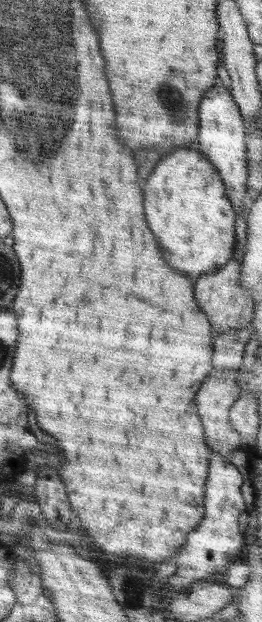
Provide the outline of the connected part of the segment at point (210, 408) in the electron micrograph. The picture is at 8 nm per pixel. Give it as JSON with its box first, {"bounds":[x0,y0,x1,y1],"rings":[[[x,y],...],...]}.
{"bounds":[197,370,242,460],"rings":[[[213,370],[209,374],[209,378],[203,380],[201,390],[197,392],[197,410],[199,410],[199,416],[201,416],[203,428],[205,428],[207,443],[211,446],[212,452],[217,452],[225,460],[228,459],[228,456],[231,456],[234,450],[241,449],[241,437],[229,422],[229,411],[233,403],[242,394],[241,388],[237,386],[237,370],[223,370],[223,372]]]}

